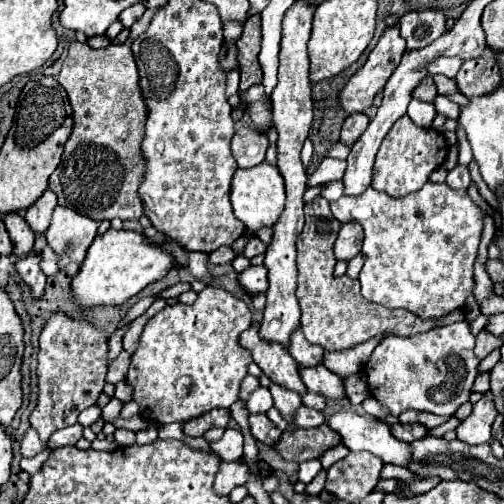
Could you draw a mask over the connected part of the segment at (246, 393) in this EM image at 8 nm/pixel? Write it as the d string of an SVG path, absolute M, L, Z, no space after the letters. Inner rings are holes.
M248 374L248 376L244 378L244 382L242 382L242 388L240 388L240 400L242 400L242 402L248 402L250 394L252 394L256 388L260 388L258 378L254 378L254 376Z

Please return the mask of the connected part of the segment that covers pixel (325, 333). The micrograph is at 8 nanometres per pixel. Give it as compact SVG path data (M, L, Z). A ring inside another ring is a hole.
M324 196L314 198L310 204L304 206L306 212L306 224L302 234L298 236L298 288L296 296L300 300L302 308L302 320L300 320L300 330L304 338L310 344L322 346L326 352L336 352L336 350L346 350L354 348L356 344L362 344L366 340L372 340L376 336L384 334L394 334L394 336L414 336L438 326L462 322L466 316L462 310L450 312L450 316L442 316L438 320L422 320L412 316L412 312L404 312L402 308L390 310L380 304L374 304L360 294L360 284L358 280L350 276L334 276L334 240L338 236L340 224L334 220L330 212L330 202Z

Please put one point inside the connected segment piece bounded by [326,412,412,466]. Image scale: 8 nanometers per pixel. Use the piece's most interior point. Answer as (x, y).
(358, 432)

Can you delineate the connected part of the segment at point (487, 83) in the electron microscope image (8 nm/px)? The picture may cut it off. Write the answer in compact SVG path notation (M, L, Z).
M474 58L464 62L456 76L458 90L466 98L490 94L500 86L500 68L494 58Z

